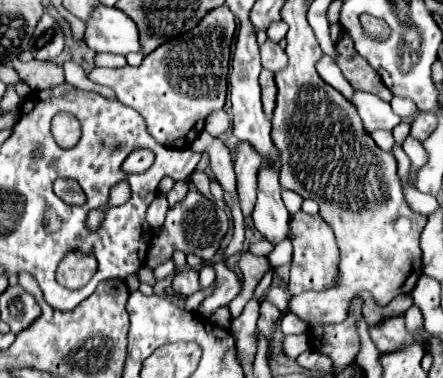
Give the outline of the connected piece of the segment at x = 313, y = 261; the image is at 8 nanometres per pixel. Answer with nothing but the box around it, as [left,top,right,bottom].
[288,211,338,295]

